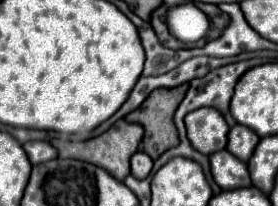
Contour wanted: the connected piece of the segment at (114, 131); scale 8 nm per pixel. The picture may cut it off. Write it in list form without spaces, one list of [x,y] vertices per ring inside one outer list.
[[[120,119],[100,137],[94,137],[94,139],[88,139],[88,141],[82,141],[82,143],[72,143],[72,141],[68,141],[68,143],[52,141],[52,143],[58,149],[58,157],[74,157],[74,159],[94,163],[94,165],[106,169],[118,181],[124,181],[124,177],[130,173],[130,157],[134,155],[134,151],[138,151],[142,135],[144,135],[144,129],[140,125],[126,123],[124,119]]]

